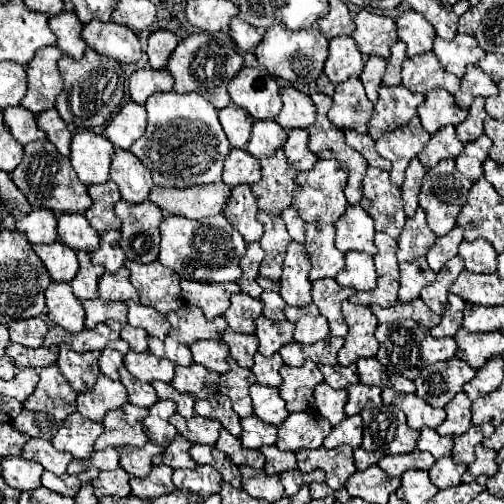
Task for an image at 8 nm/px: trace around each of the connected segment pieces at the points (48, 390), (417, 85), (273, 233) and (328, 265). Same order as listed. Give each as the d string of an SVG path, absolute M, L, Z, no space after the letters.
M47 366L37 370L39 382L35 392L23 402L25 408L33 412L49 412L57 420L65 420L69 414L77 412L77 392L65 382L57 366Z
M433 52L415 56L415 58L407 58L403 62L401 76L403 76L403 86L407 90L419 92L419 94L427 94L429 90L435 90L435 88L443 88L449 94L455 94L459 90L457 76L449 74L439 64L439 60L435 58Z
M259 212L259 222L265 226L265 234L259 240L261 248L265 250L265 260L261 262L261 276L279 280L285 250L291 244L289 232L285 230L285 222L281 216L269 216L267 212Z
M309 224L307 226L307 240L305 250L311 260L309 280L319 278L335 278L341 266L345 266L345 254L335 248L335 226L321 226Z

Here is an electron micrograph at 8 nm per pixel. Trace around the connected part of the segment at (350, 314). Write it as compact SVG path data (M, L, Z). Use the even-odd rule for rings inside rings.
M349 300L343 302L343 316L349 324L349 332L345 336L345 344L339 350L339 364L349 366L359 358L371 358L377 354L379 344L373 336L379 320L367 306L351 304Z

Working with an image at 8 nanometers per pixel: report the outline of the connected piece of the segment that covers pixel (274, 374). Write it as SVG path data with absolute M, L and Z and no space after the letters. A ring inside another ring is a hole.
M255 354L255 366L251 368L257 382L259 384L265 384L265 386L275 386L279 388L281 386L281 376L279 376L279 368L283 366L283 358L281 354L273 354L271 358L265 358L263 354Z

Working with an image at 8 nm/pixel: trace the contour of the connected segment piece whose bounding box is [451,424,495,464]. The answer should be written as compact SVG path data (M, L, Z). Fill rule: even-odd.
M483 424L483 426L471 426L465 434L455 436L455 446L453 446L453 462L461 462L461 464L471 464L475 458L475 446L487 438L489 434L493 434L493 426Z

